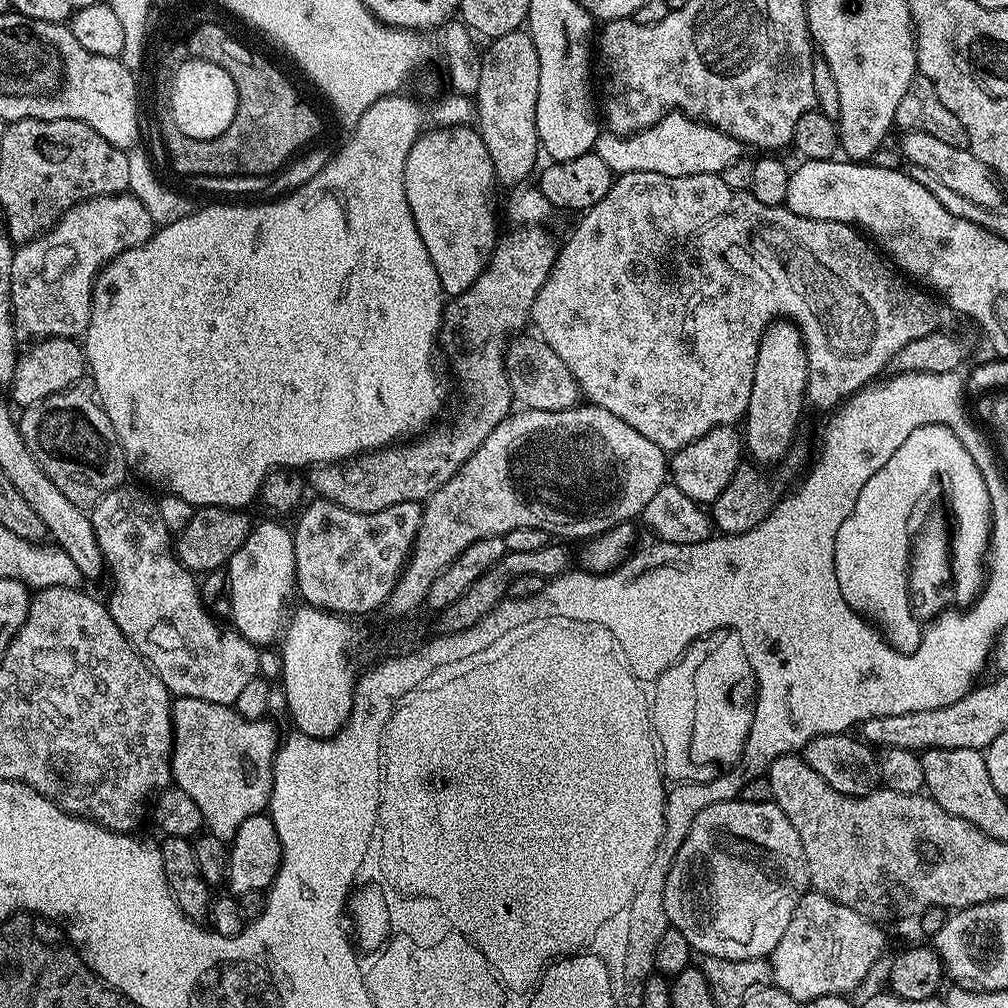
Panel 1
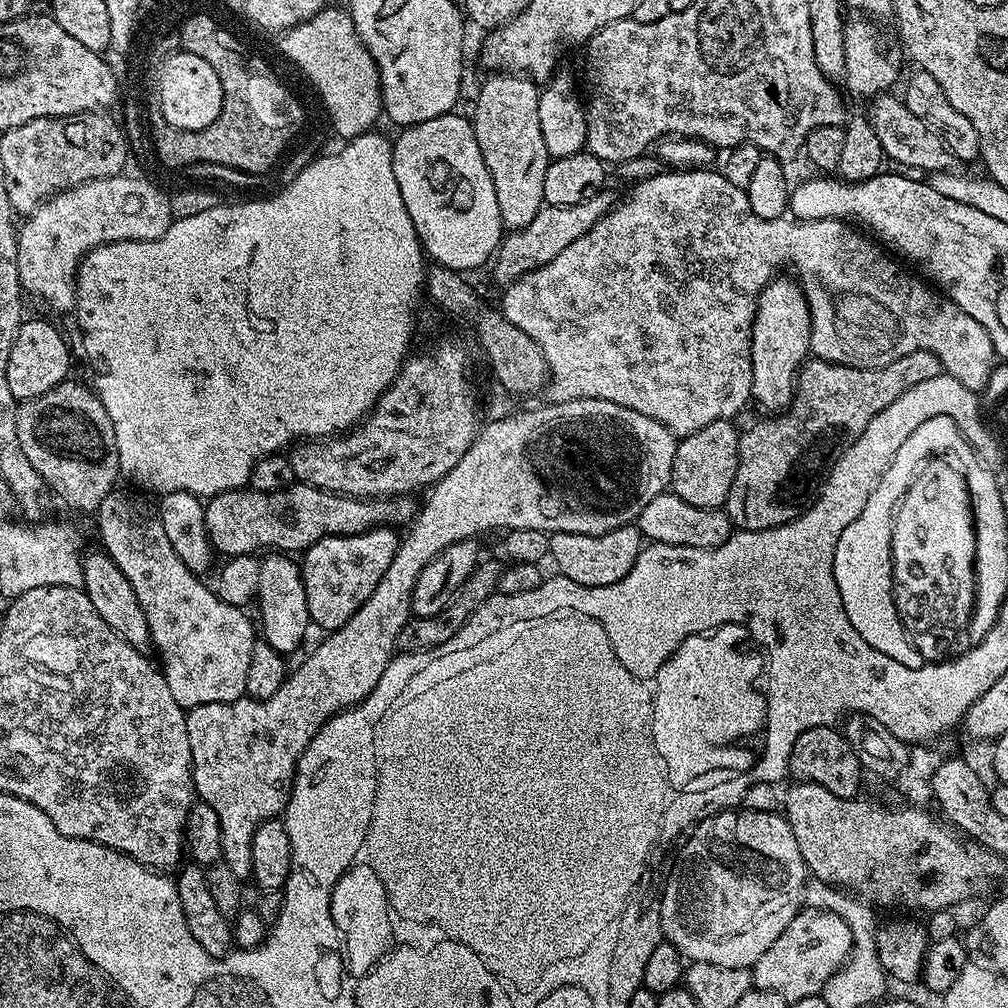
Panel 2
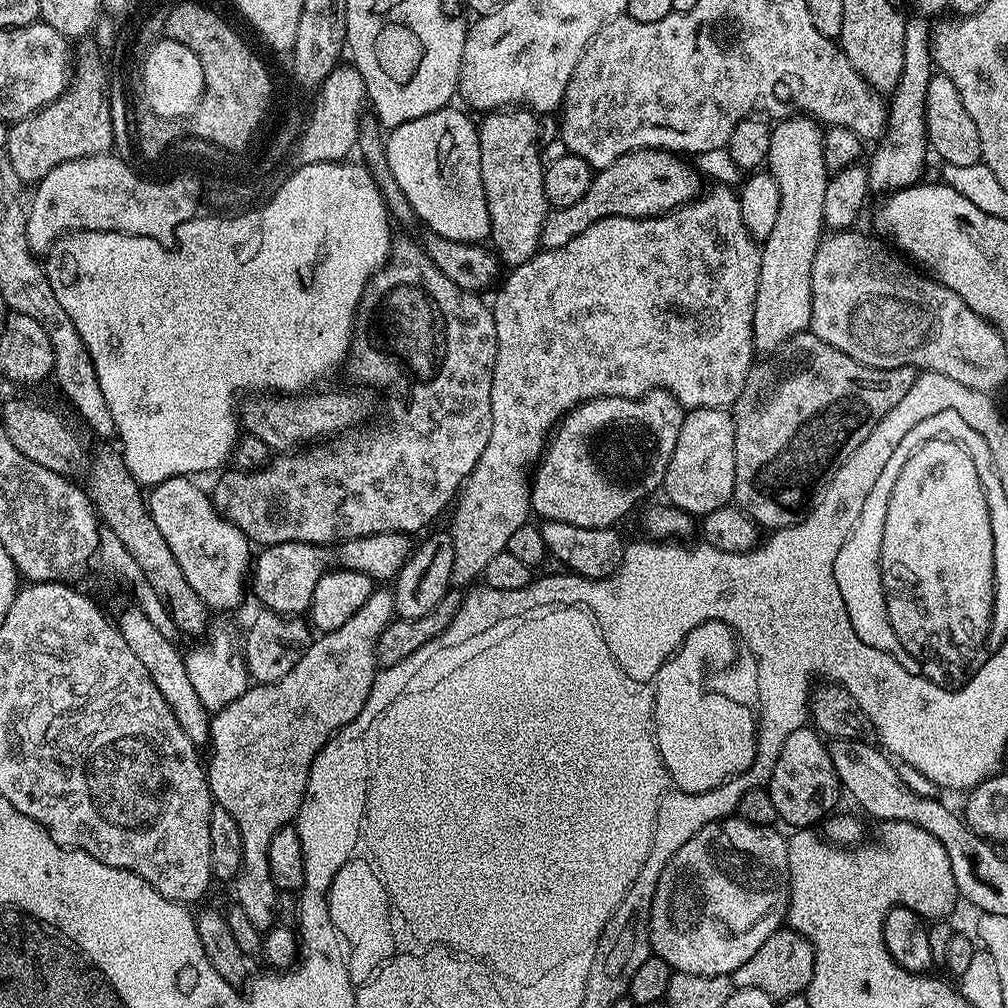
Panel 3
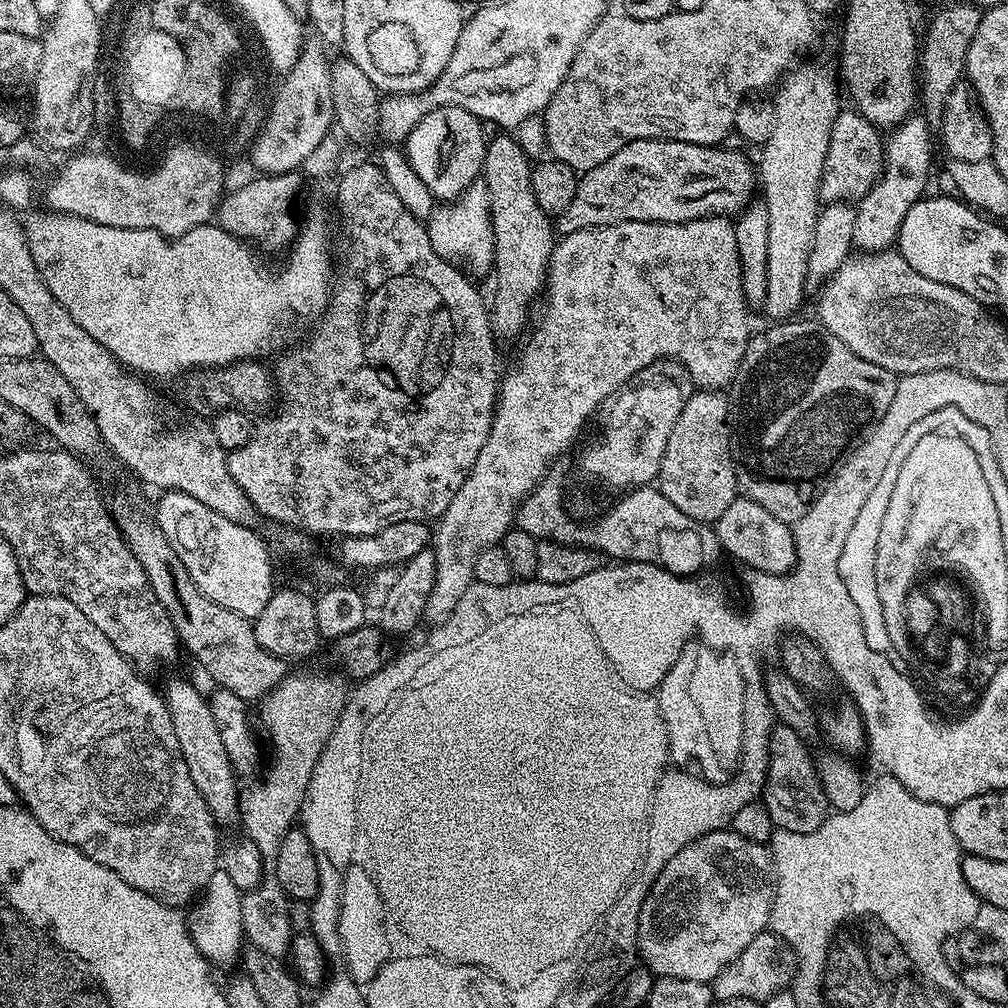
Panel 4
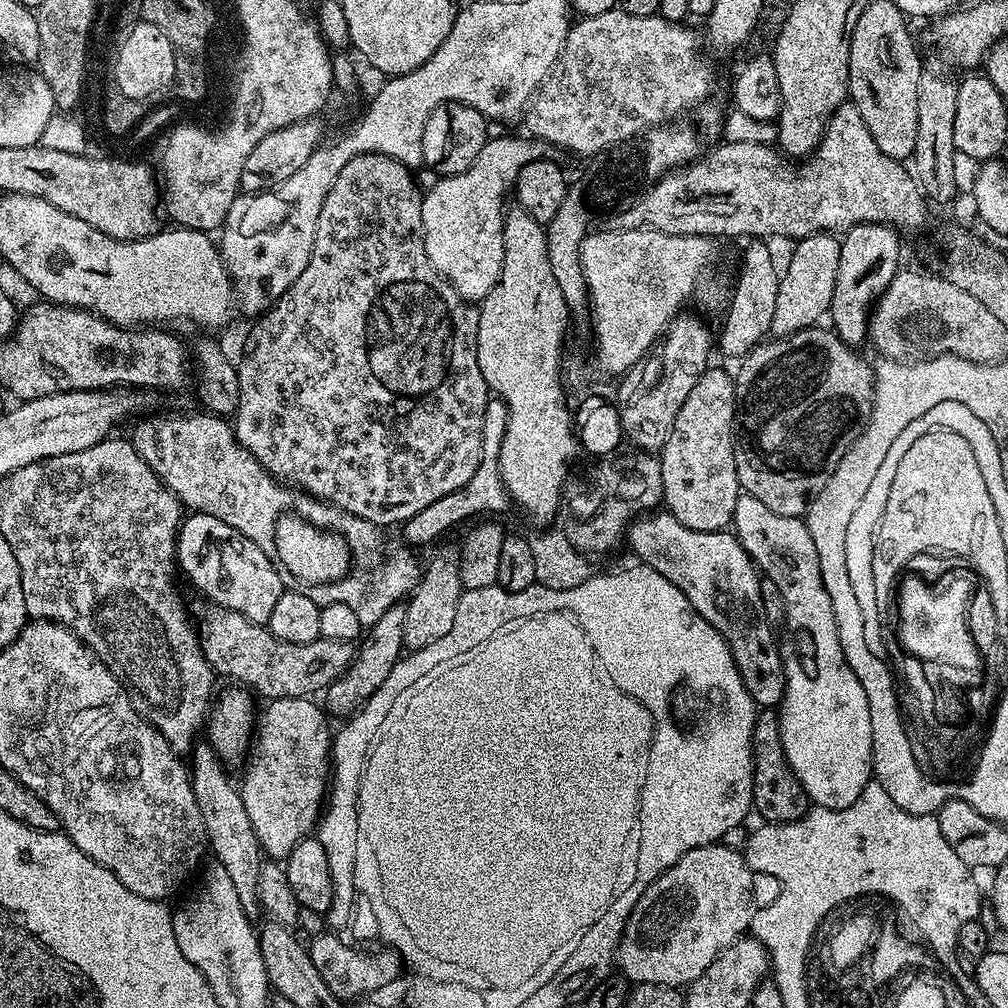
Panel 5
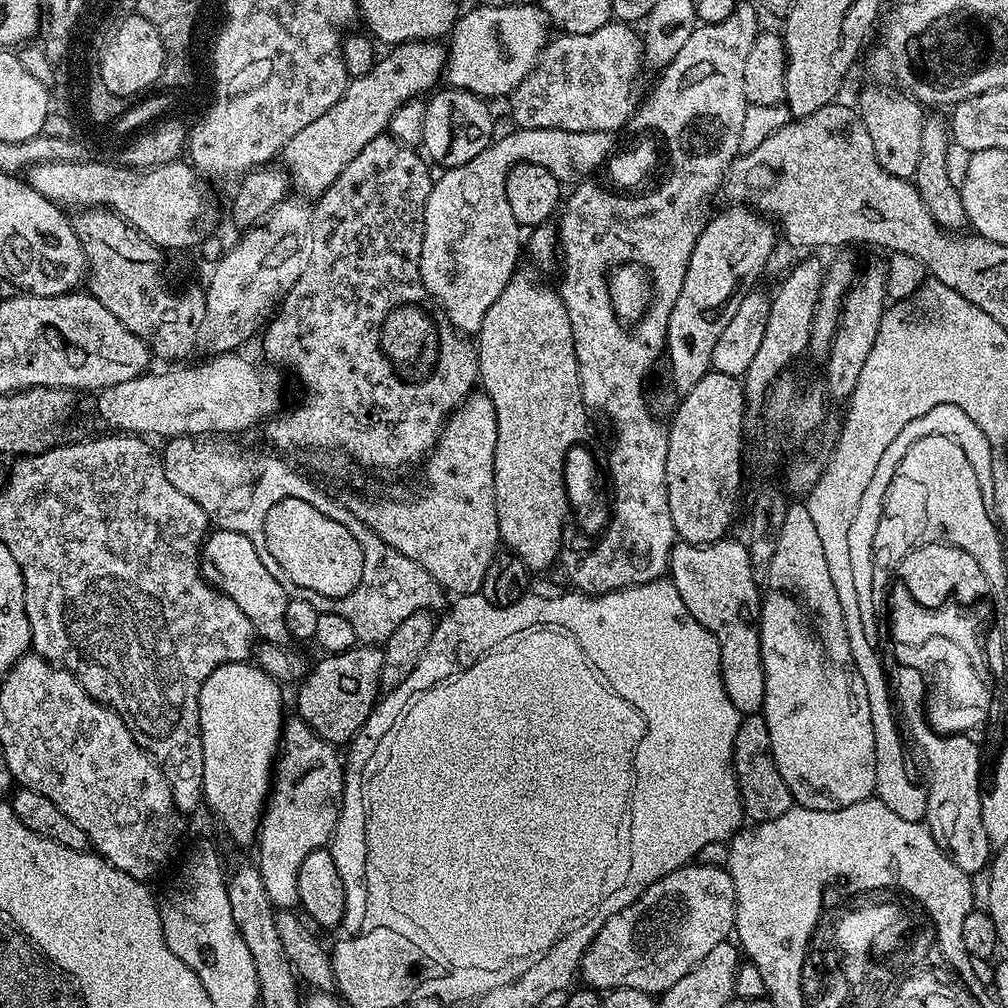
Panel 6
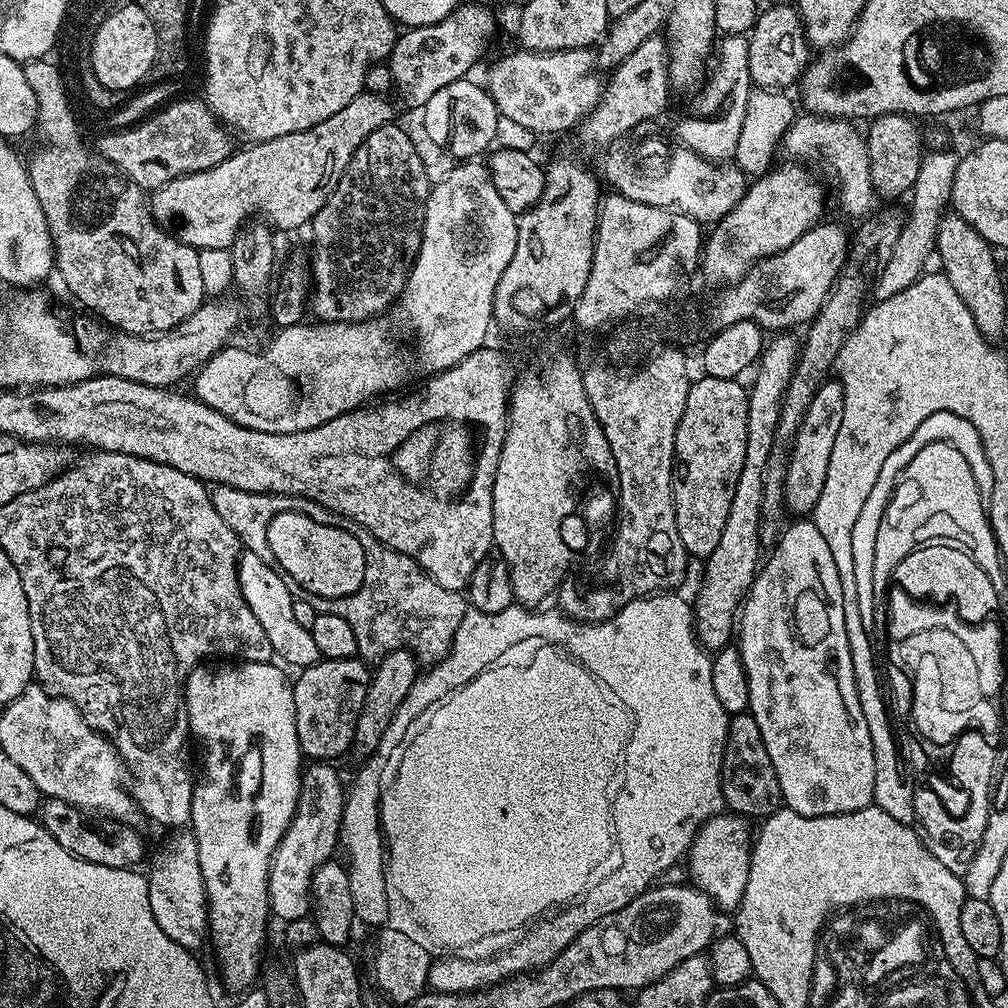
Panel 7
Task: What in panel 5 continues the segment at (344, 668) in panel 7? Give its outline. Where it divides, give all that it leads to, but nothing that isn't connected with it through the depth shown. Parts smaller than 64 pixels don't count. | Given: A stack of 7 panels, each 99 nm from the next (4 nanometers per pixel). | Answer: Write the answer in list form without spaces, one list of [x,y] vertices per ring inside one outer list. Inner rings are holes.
[[[397,606],[386,610],[386,614],[382,614],[380,621],[367,629],[366,635],[359,641],[356,656],[350,662],[350,666],[328,687],[327,711],[332,716],[334,714],[341,718],[353,715],[371,698],[374,690],[378,690],[378,686],[386,682],[390,670],[394,670],[404,651],[404,609]]]

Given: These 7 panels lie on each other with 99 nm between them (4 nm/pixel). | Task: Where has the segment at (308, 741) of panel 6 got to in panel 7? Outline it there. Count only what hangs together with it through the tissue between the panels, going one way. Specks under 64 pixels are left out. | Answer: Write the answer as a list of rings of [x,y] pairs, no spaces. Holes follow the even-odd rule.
[[[314,762],[301,773],[298,804],[286,834],[276,847],[268,875],[268,910],[280,922],[307,917],[312,911],[314,870],[334,855],[339,845],[341,816],[344,813],[346,788],[328,762]]]

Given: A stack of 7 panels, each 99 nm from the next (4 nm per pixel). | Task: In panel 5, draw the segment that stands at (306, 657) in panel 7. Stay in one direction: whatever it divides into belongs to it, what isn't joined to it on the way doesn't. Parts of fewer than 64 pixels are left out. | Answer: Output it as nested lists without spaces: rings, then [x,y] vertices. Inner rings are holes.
[[[192,512],[181,519],[180,530],[176,533],[176,559],[179,571],[183,575],[185,572],[192,579],[193,586],[202,595],[208,596],[204,598],[242,614],[255,624],[267,625],[278,598],[286,591],[284,583],[278,578],[278,570],[274,570],[270,558],[266,558],[266,554],[262,554],[262,550],[258,550],[258,546],[254,546],[254,542],[250,542],[246,534],[234,530],[234,526],[226,526],[226,522],[205,512]]]

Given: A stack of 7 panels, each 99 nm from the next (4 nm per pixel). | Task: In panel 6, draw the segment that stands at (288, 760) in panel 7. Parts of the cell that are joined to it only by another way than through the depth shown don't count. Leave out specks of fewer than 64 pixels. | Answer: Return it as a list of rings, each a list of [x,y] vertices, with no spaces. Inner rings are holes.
[[[233,662],[214,669],[210,678],[202,682],[202,690],[198,694],[203,803],[216,815],[216,820],[224,827],[225,834],[236,844],[252,846],[257,843],[257,832],[273,785],[273,769],[281,746],[281,729],[286,721],[284,696],[280,693],[280,688],[278,681],[255,663]]]

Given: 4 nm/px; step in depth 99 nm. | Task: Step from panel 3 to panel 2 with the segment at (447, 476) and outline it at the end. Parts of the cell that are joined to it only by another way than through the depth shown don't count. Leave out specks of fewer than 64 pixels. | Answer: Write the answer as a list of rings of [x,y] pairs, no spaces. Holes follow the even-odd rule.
[[[293,482],[277,492],[235,488],[207,497],[204,525],[209,545],[215,551],[217,548],[224,558],[250,556],[261,550],[300,554],[323,536],[349,536],[396,522],[392,520],[411,521],[414,508],[404,500],[407,499],[341,496],[299,482]]]

